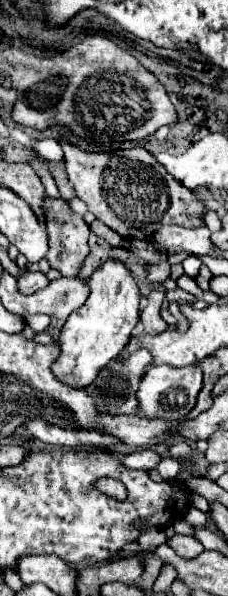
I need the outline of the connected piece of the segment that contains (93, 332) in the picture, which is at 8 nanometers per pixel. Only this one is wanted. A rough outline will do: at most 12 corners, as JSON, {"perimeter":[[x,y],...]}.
{"perimeter":[[107,261],[59,333],[53,375],[93,383],[131,339],[139,289]]}

